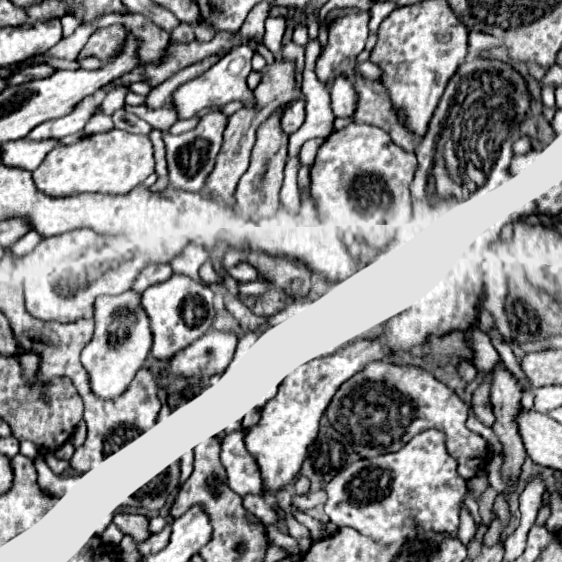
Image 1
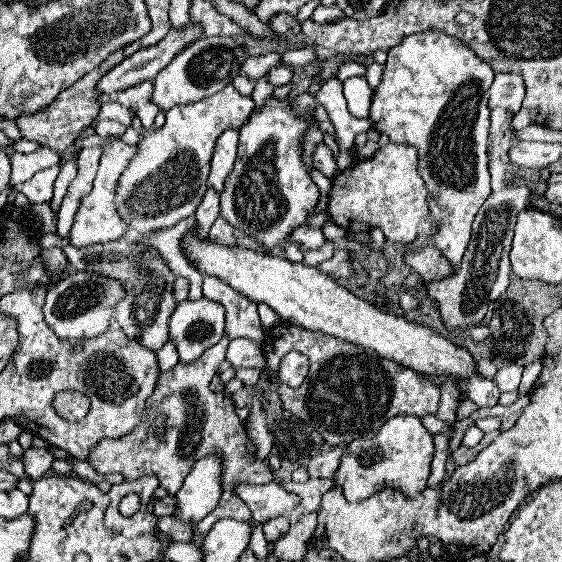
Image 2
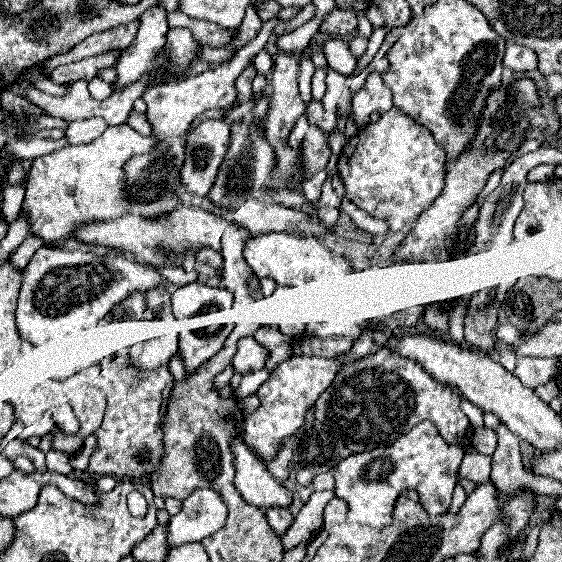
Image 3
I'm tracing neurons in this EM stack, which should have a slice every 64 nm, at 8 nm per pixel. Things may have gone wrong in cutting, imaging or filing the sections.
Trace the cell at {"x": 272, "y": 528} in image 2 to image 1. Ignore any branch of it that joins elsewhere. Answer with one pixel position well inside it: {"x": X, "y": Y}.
{"x": 257, "y": 505}

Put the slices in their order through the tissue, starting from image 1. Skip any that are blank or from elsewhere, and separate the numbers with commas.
1, 3, 2

